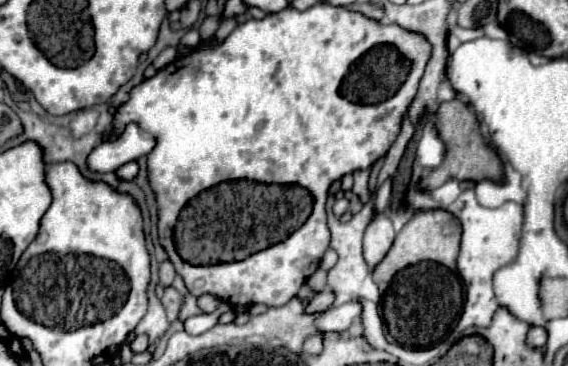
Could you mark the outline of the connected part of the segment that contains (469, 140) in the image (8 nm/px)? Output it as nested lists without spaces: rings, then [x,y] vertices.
[[[451,100],[451,102],[443,102],[437,108],[437,122],[435,122],[437,134],[439,138],[445,142],[445,158],[441,162],[441,166],[437,166],[435,170],[427,172],[427,176],[423,176],[419,180],[419,190],[435,190],[439,188],[443,182],[447,182],[447,178],[455,178],[455,180],[501,180],[501,160],[497,156],[497,152],[493,148],[489,148],[479,132],[479,122],[473,116],[473,112],[469,112],[469,106],[461,100]]]

